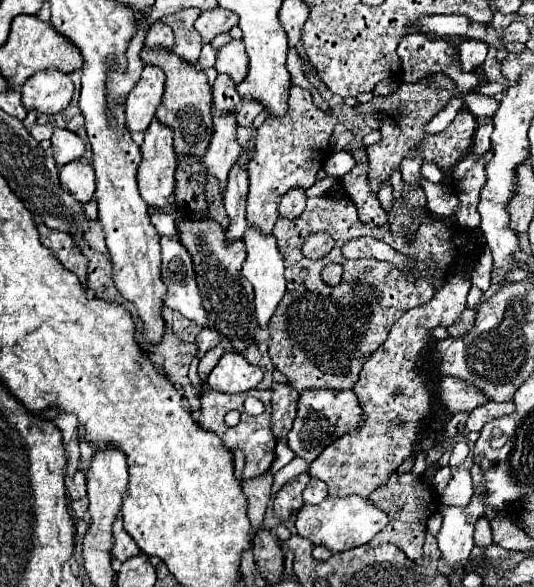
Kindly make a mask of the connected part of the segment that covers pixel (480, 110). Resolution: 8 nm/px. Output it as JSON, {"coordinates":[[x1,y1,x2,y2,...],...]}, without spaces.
{"coordinates":[[469,92,463,96,465,106,471,110,471,114,475,114,477,118,481,116,493,116,493,112,497,112,497,100,485,94,477,94,477,92]]}

